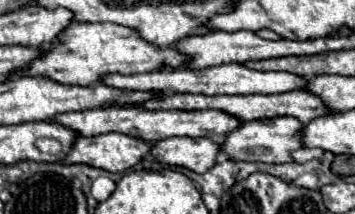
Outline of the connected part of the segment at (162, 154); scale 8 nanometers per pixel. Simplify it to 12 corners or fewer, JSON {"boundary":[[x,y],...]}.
{"boundary":[[200,137],[156,141],[150,155],[170,167],[204,173],[220,145]]}

